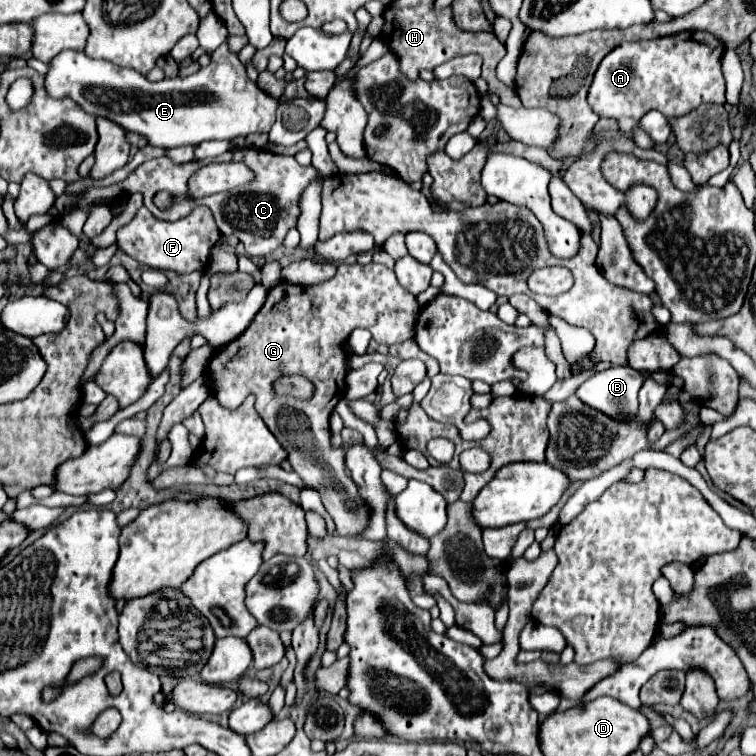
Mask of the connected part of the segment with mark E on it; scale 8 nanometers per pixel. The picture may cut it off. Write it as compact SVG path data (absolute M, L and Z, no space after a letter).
M222 43L208 67L196 75L162 79L150 83L134 69L122 69L114 63L90 59L86 53L62 51L48 63L44 89L54 99L70 97L84 111L106 117L126 131L142 133L150 145L170 149L180 145L198 145L208 139L236 139L252 133L268 133L274 125L274 115L280 99L268 97L254 81L248 79L244 65Z

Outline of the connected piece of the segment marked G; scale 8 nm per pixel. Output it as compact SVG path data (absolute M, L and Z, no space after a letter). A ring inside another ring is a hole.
M368 263L368 265L341 264L338 266L332 281L314 285L314 287L300 287L292 283L280 283L276 285L264 303L264 307L258 311L250 327L230 341L224 349L218 349L214 357L210 359L206 367L206 377L208 377L208 387L210 393L219 403L228 409L234 410L252 393L256 395L256 411L266 423L266 427L272 431L272 435L278 439L278 443L286 449L288 461L298 473L298 477L304 481L308 489L314 489L326 511L336 523L336 531L342 537L358 537L362 529L366 529L366 521L370 521L370 513L366 513L366 505L362 505L362 497L358 497L358 487L354 481L344 473L344 449L342 447L332 447L330 441L330 413L338 405L340 399L346 395L346 353L344 353L344 341L356 327L369 329L372 338L380 345L394 345L394 343L404 343L414 337L414 327L406 327L406 323L414 323L418 319L420 305L412 293L408 293L396 279L392 269L386 269L384 265L378 263ZM290 371L300 371L306 375L314 385L316 393L310 401L298 401L290 395L276 397L270 389L270 383L280 375L280 373L290 373Z

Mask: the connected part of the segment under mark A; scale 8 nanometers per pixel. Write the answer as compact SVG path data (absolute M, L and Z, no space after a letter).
M676 33L652 41L622 43L602 59L588 91L588 103L600 117L614 119L640 119L652 109L658 109L664 117L682 117L702 103L724 105L724 49L726 45L708 33L702 33L702 39L690 33Z

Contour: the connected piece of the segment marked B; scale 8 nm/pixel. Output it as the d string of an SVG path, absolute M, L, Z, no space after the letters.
M604 365L580 385L576 395L614 419L632 419L642 381L646 381L646 377L638 369L628 365Z

